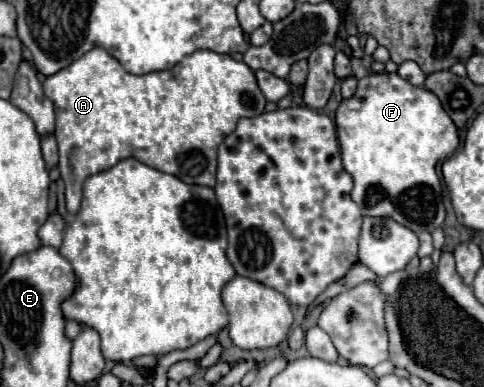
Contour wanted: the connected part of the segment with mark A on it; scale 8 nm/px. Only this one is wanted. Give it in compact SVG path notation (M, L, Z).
M93 48L67 68L47 76L43 80L43 92L55 102L59 172L61 180L65 182L65 202L71 216L75 216L80 209L85 178L115 166L121 160L121 152L123 158L133 156L155 170L173 176L179 174L179 178L187 184L213 188L219 144L235 130L239 118L253 118L265 110L265 96L257 86L255 72L245 62L237 62L229 54L217 54L211 50L197 50L185 56L171 70L135 76L125 72L119 60L115 60L105 48Z

